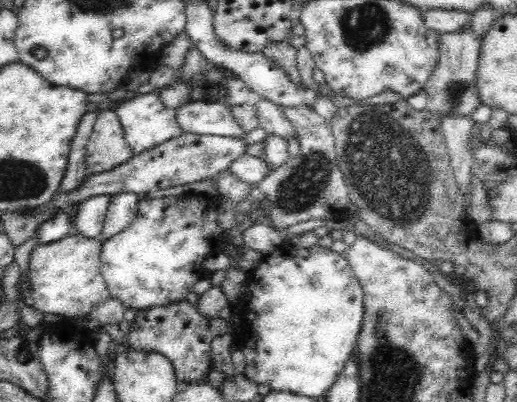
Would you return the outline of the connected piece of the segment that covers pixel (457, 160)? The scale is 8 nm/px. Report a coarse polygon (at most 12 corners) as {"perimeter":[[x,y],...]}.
{"perimeter":[[437,116],[458,189],[471,186],[474,122],[469,116]]}

